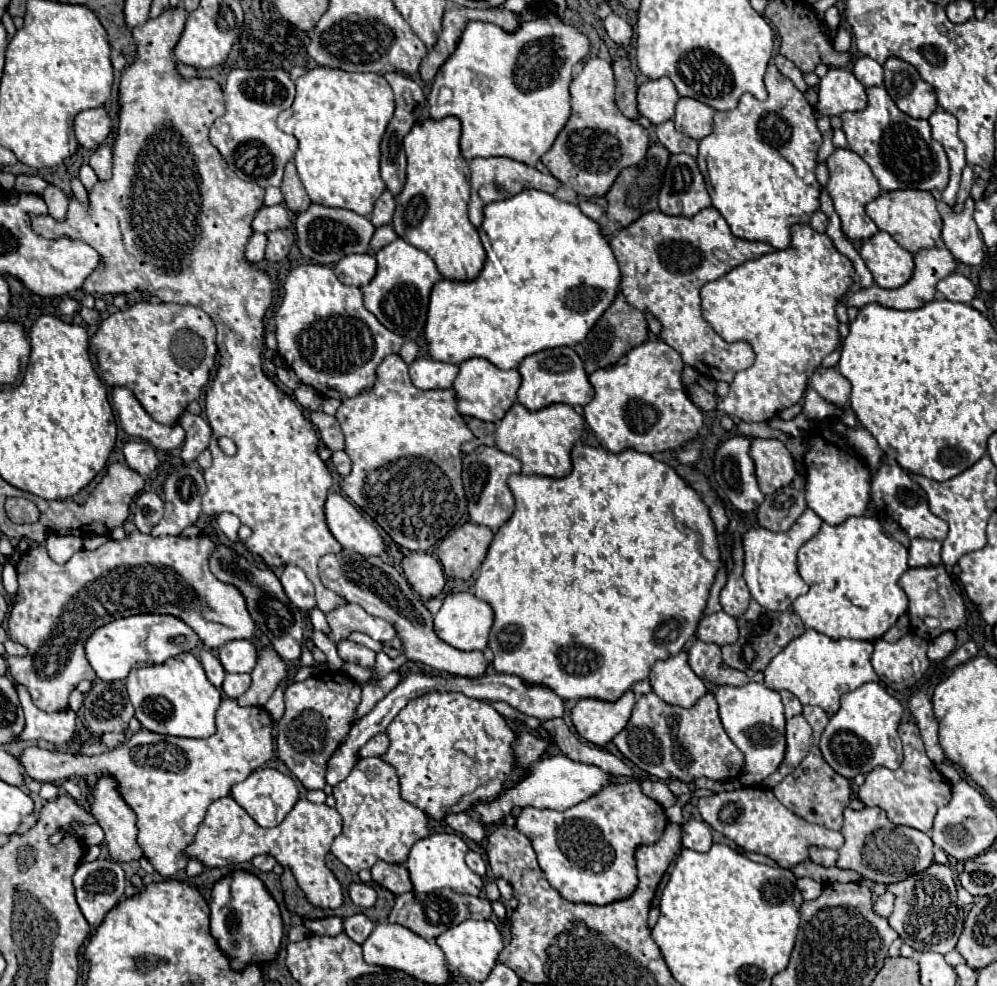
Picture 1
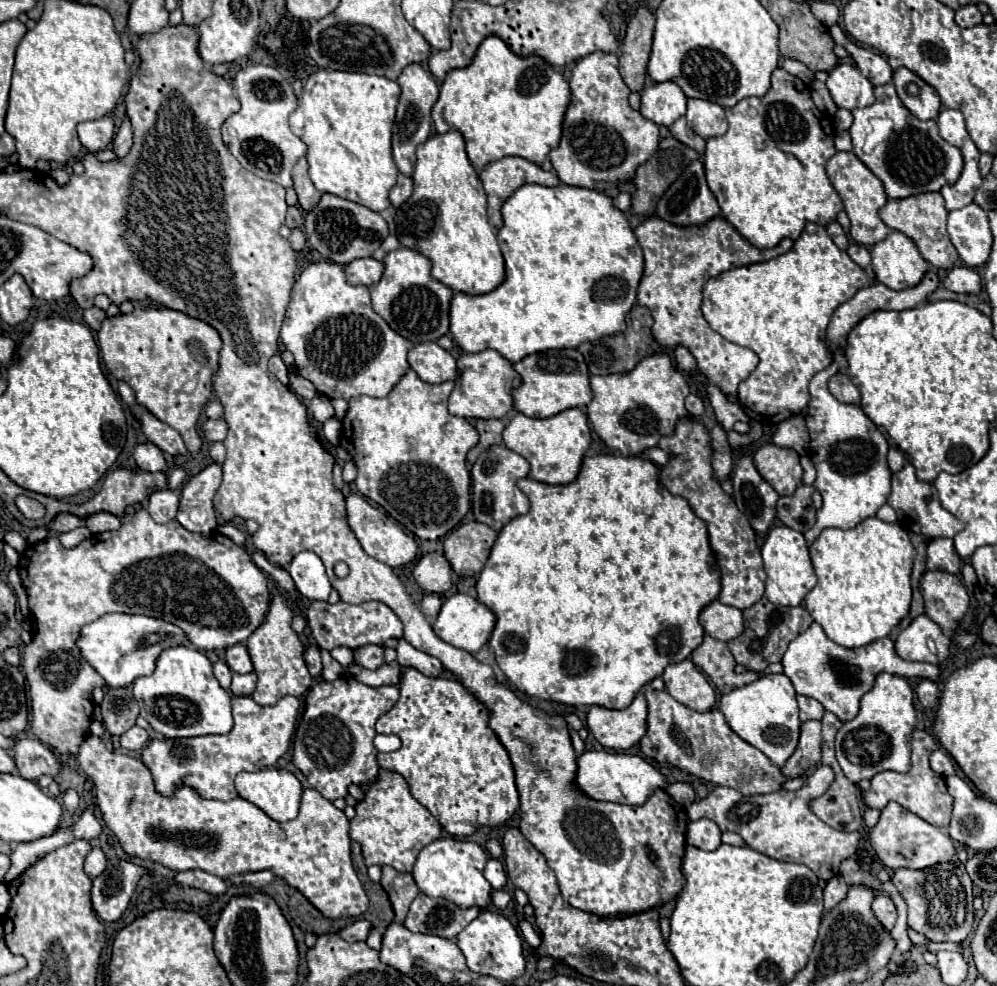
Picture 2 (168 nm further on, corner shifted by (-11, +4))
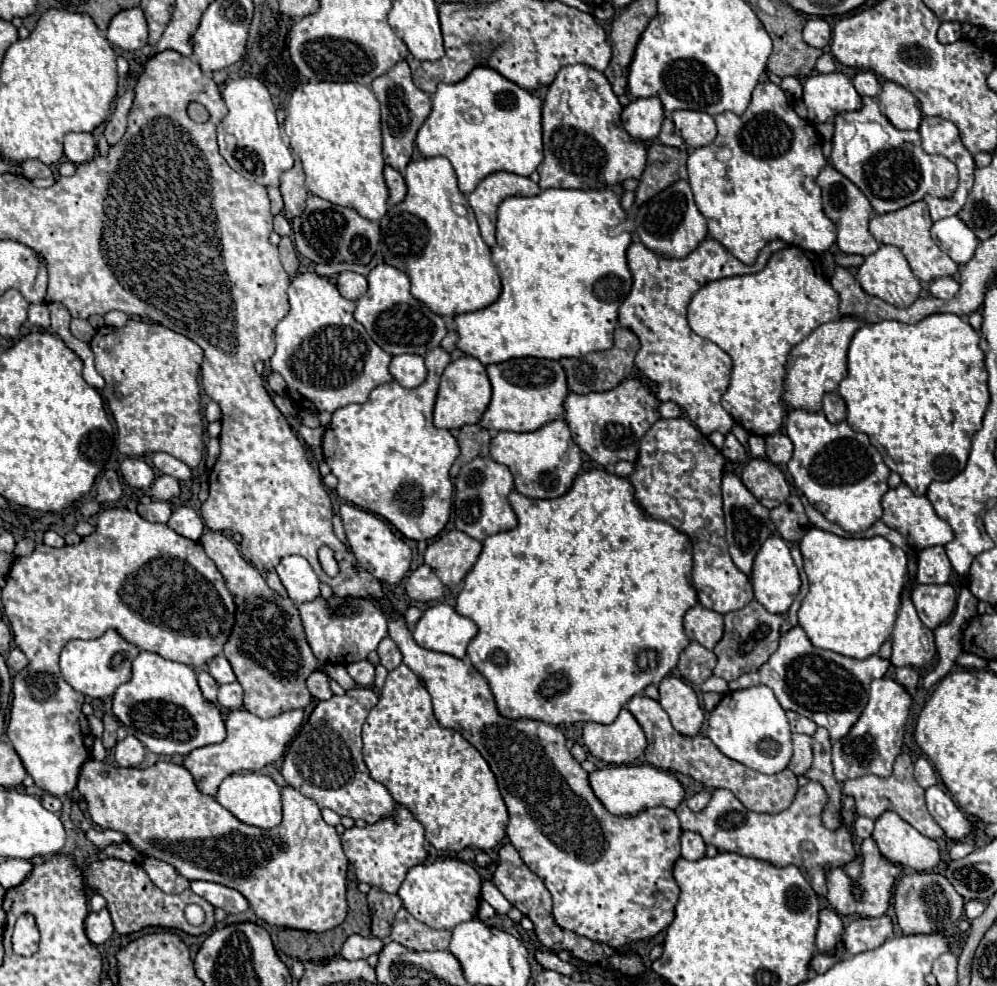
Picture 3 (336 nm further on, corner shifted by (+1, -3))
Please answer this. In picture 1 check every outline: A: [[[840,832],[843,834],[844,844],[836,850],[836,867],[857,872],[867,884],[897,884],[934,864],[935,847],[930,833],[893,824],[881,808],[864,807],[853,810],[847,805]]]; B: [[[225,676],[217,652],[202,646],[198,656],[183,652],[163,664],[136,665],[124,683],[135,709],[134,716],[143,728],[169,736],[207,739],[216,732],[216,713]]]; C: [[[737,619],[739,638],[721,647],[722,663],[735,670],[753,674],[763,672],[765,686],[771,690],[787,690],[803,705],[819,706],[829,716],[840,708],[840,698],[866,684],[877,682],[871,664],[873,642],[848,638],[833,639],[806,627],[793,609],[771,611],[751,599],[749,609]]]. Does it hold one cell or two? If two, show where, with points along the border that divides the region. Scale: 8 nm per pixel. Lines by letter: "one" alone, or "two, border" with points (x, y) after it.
A: one
B: two, border (198, 655), (206, 677), (221, 691)
C: two, border (806, 627), (801, 635), (795, 637), (764, 668), (764, 671)

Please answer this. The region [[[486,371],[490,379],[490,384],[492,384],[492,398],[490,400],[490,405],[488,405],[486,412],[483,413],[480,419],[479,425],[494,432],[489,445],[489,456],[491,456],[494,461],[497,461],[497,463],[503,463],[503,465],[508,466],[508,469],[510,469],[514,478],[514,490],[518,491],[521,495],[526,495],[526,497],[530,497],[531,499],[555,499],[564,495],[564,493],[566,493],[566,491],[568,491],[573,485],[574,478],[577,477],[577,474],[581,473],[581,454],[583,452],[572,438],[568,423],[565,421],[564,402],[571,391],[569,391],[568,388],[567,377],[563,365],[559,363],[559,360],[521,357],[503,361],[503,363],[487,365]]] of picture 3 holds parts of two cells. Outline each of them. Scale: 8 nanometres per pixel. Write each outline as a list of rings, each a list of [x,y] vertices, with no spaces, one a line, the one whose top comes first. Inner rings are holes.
[[[521,357],[487,365],[486,371],[492,384],[492,398],[479,425],[497,431],[529,432],[565,418],[564,402],[569,391],[566,373],[559,360]]]
[[[565,418],[550,421],[537,431],[497,431],[489,445],[489,456],[512,472],[514,490],[531,499],[555,499],[564,495],[581,473],[582,453]]]

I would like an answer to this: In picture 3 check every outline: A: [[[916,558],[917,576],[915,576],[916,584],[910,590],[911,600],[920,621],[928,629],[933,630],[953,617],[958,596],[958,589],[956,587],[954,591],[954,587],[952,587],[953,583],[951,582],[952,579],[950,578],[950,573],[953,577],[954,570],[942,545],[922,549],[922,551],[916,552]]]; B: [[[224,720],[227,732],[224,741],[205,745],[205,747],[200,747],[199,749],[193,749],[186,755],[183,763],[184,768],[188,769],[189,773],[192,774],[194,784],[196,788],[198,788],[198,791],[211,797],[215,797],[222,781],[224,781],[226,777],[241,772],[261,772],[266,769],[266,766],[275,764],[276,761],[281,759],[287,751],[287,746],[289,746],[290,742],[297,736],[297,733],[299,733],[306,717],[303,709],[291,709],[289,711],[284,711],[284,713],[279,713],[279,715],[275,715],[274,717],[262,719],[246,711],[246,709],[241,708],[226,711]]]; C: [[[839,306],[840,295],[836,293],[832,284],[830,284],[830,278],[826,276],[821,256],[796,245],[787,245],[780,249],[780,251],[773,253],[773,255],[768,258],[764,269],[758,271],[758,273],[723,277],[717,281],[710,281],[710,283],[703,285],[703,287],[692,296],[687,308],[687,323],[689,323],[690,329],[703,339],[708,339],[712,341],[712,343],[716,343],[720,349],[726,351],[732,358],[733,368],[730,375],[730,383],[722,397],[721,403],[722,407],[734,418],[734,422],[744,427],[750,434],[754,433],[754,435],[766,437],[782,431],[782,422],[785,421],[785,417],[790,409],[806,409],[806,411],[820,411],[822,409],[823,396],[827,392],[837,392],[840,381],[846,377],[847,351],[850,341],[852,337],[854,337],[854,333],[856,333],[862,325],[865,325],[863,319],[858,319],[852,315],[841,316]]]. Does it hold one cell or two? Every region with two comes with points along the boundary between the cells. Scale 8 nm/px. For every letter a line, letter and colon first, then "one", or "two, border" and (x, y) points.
A: two, border (951, 582), (933, 583), (916, 583)
B: one
C: two, border (840, 316), (814, 328), (787, 355), (783, 401), (790, 408)

